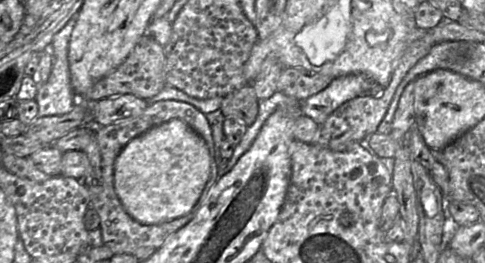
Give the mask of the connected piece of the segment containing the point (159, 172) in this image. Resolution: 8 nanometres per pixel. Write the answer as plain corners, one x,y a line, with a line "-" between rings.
172,119
132,139
114,163
114,188
125,211
143,225
157,225
188,214
196,205
209,179
211,155
203,138
189,125

